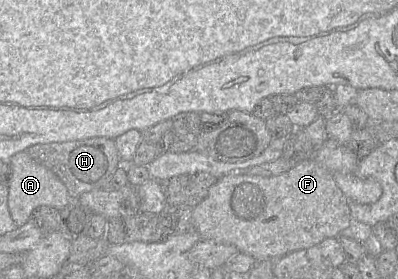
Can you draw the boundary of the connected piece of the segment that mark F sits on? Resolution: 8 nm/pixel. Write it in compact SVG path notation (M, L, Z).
M315 158L296 163L276 176L225 175L192 209L192 228L201 239L235 246L256 261L277 260L325 239L338 238L350 221L349 200L336 184L333 173Z

